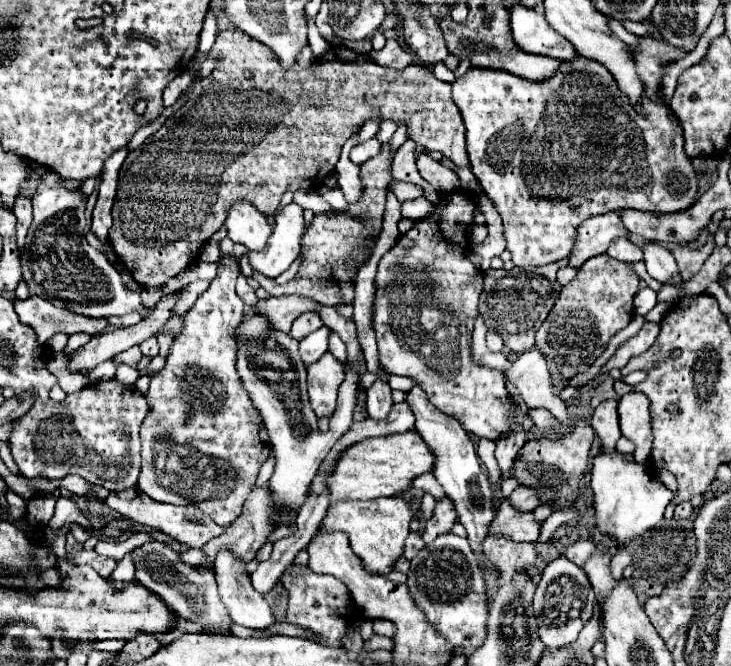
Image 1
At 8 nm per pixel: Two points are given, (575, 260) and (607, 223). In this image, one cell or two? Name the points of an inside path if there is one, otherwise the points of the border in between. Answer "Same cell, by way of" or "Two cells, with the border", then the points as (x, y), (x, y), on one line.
Same cell, by way of (582, 254)

